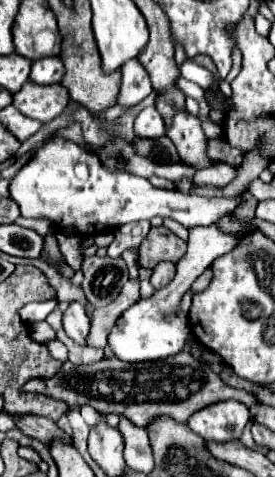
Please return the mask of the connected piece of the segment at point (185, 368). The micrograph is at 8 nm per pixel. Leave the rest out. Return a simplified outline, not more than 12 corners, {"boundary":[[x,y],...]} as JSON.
{"boundary":[[186,353],[154,363],[64,361],[24,391],[116,413],[186,423],[246,391]]}

